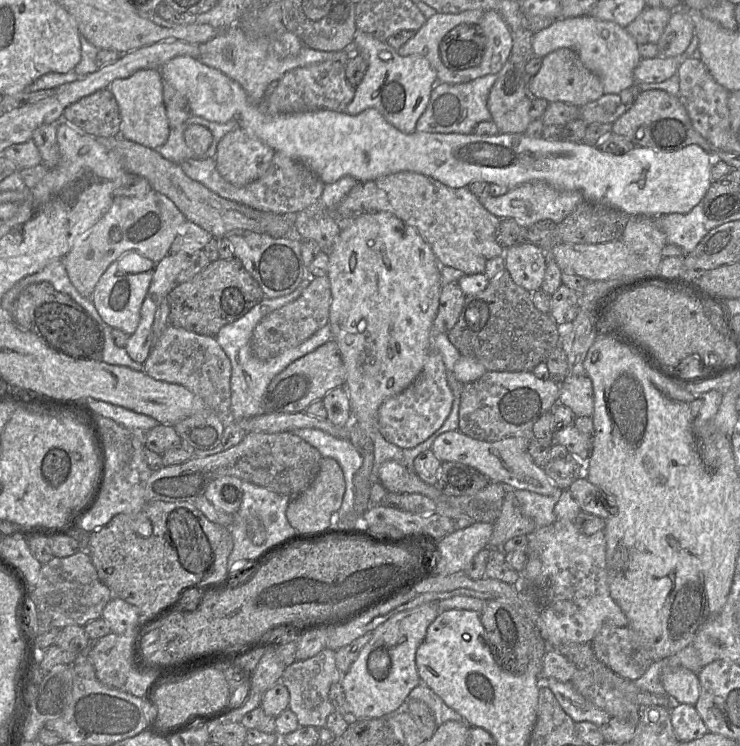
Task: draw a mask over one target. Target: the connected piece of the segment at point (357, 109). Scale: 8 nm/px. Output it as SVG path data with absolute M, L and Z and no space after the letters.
M359 29L355 31L352 49L367 57L369 64L363 80L356 86L355 96L347 106L346 112L357 115L366 109L375 108L401 132L415 132L417 121L425 111L432 89L438 82L437 73L429 61L417 54L400 56L397 50L385 41L380 41Z

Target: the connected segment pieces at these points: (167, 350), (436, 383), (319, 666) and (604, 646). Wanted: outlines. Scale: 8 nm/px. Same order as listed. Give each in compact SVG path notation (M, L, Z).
M172 325L168 326L160 339L153 345L144 363L144 372L147 375L159 381L178 384L187 388L203 399L210 410L222 415L226 421L230 419L231 371L231 361L215 337L200 335Z
M431 350L417 378L405 390L386 399L380 406L377 415L378 430L388 442L401 449L414 448L444 424L451 412L453 400L443 359L439 353Z
M325 648L314 657L307 660L294 661L285 667L280 682L283 683L290 695L288 708L296 714L300 726L313 726L316 728L326 727L327 717L334 712L334 707L329 700L329 690L332 684L341 684L341 673L336 666L336 651Z
M605 622L590 642L596 658L615 674L636 681L654 662L650 653L642 646L640 636L629 626L619 627Z

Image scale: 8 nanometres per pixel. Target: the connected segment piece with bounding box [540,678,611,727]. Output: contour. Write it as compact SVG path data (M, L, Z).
M540 678L540 687L547 686L555 695L562 709L574 722L588 721L602 726L610 720L610 716L585 699L570 681L559 682L554 678Z

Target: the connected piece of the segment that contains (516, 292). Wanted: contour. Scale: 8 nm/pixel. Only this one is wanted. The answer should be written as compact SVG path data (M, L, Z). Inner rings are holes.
M503 270L489 280L487 287L474 295L466 296L463 309L455 326L447 333L450 342L460 355L473 358L487 371L530 371L560 346L559 326L549 314L542 313L533 304L531 292L517 285Z

